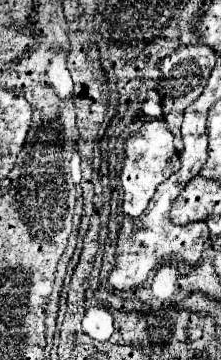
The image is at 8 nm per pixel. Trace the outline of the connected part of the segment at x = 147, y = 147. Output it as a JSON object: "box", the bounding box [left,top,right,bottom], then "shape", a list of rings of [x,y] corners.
{"box":[121,120,181,218],"shape":[[[149,120],[143,124],[141,132],[131,134],[125,140],[125,162],[123,162],[123,172],[121,172],[121,182],[123,182],[123,212],[131,218],[137,218],[143,214],[145,206],[153,198],[153,192],[157,186],[167,180],[173,172],[177,172],[181,166],[179,154],[173,146],[173,134],[165,126],[163,120]]]}

